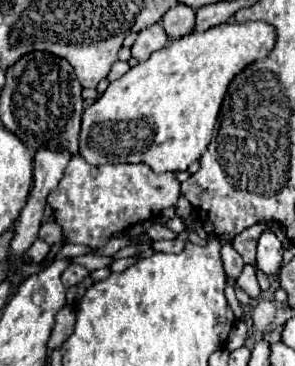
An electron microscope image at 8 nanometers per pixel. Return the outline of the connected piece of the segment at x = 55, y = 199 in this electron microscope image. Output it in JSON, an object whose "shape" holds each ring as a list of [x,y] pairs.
{"shape":[[[77,153],[71,157],[61,183],[49,193],[47,203],[53,209],[53,219],[63,229],[65,243],[85,245],[97,251],[105,247],[111,235],[143,223],[159,215],[165,207],[175,205],[179,193],[179,181],[173,173],[157,175],[145,163],[91,165],[81,159],[81,153]]]}

